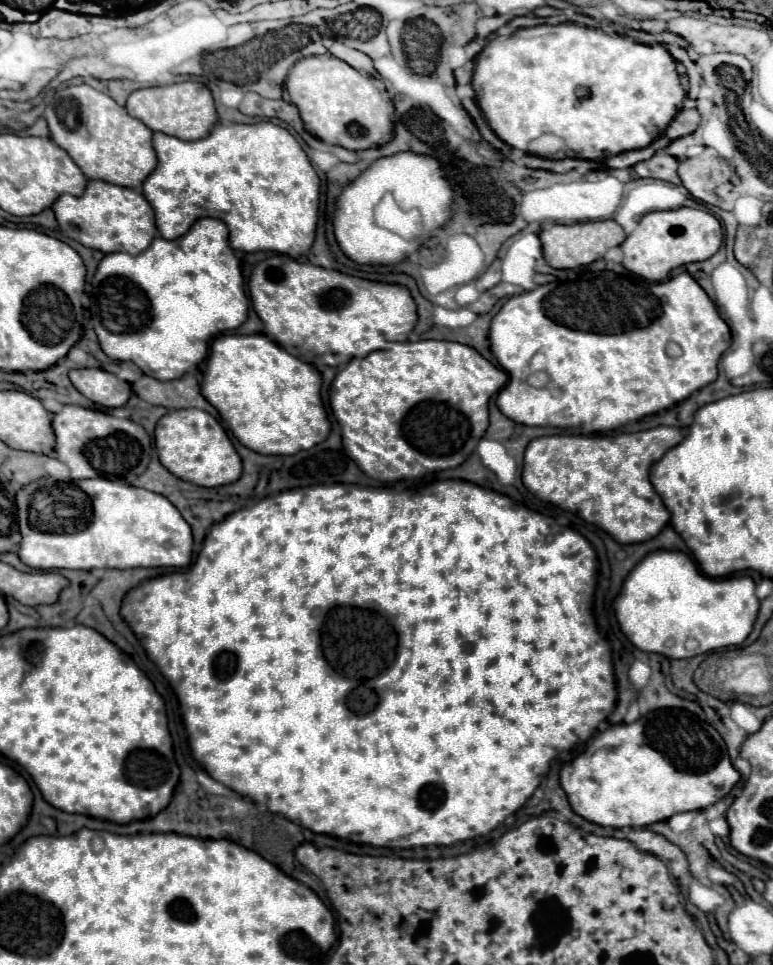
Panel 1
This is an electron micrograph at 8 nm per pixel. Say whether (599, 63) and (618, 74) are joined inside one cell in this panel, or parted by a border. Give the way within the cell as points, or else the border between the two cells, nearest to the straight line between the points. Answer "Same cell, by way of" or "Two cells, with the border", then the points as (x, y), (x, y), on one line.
Same cell, by way of (609, 65)

